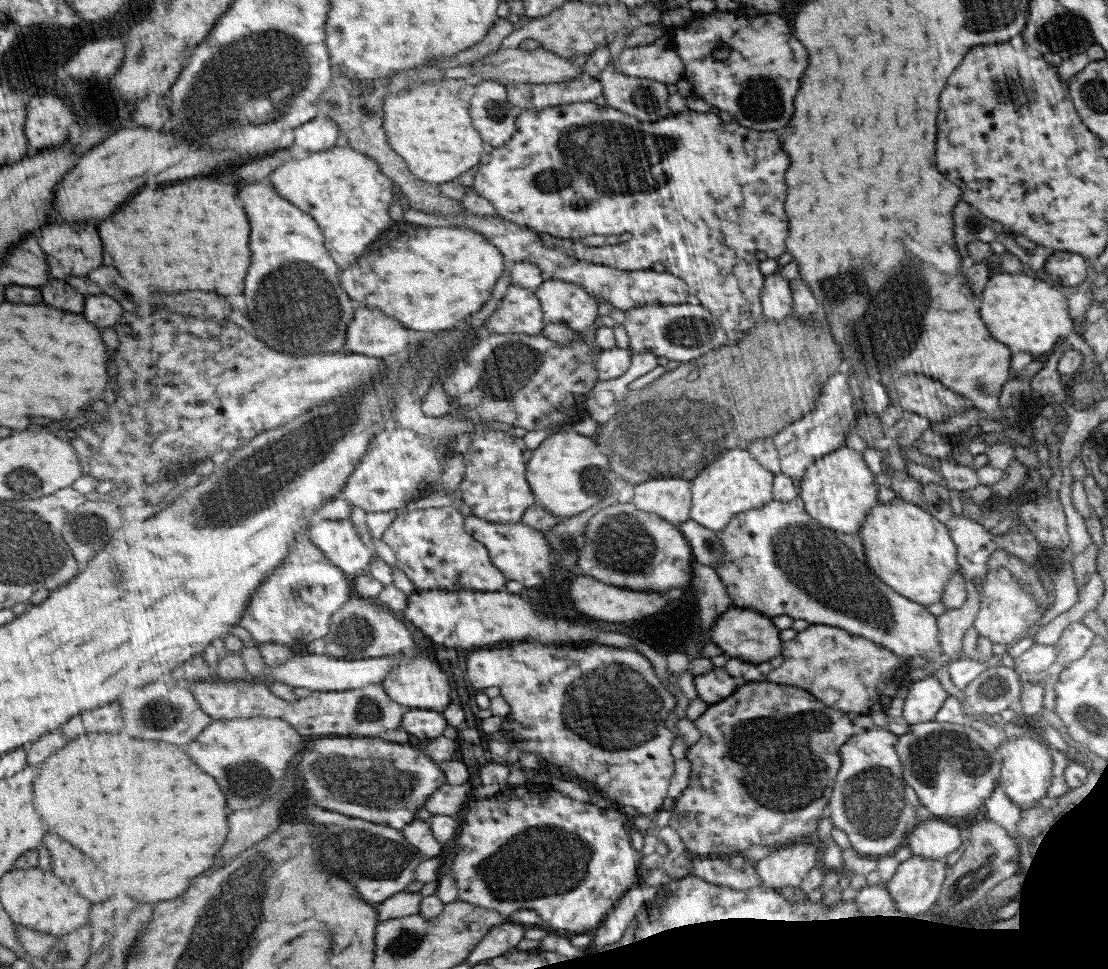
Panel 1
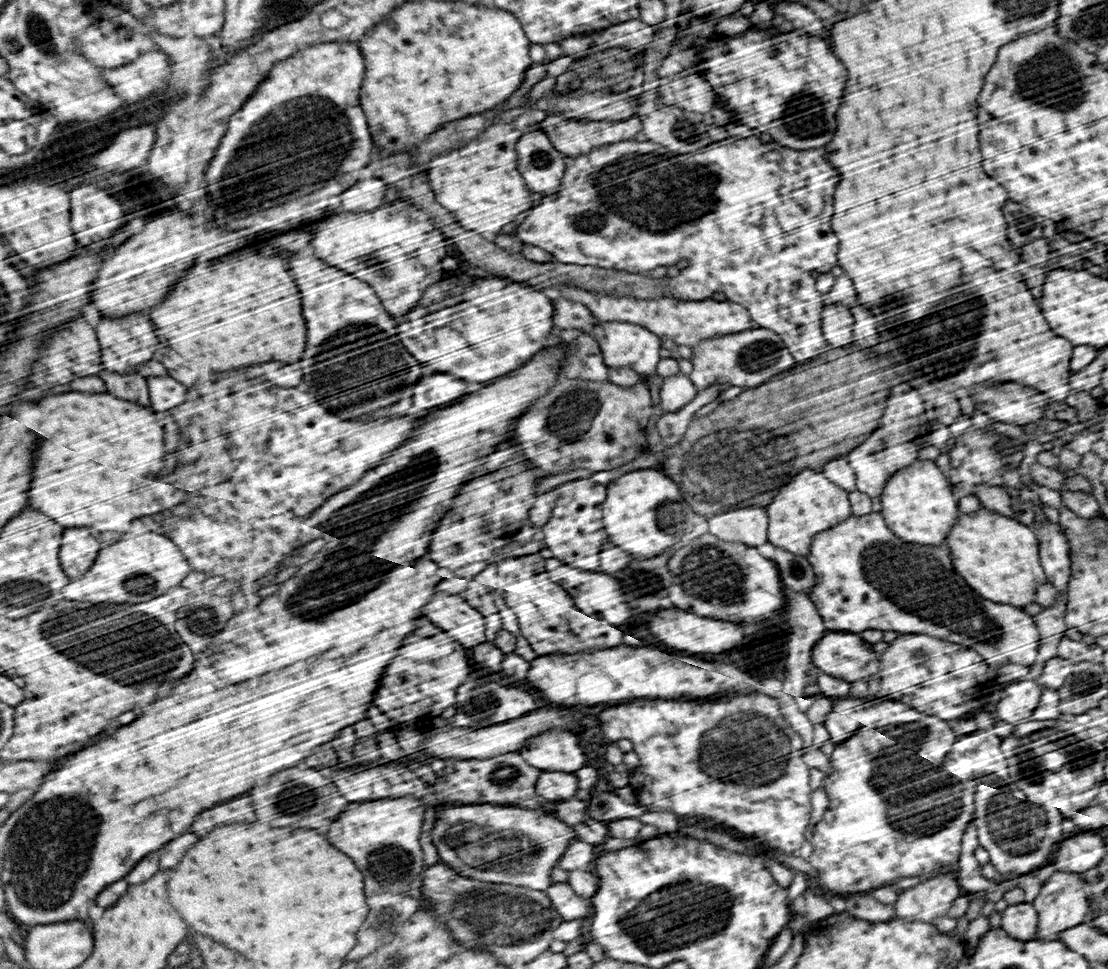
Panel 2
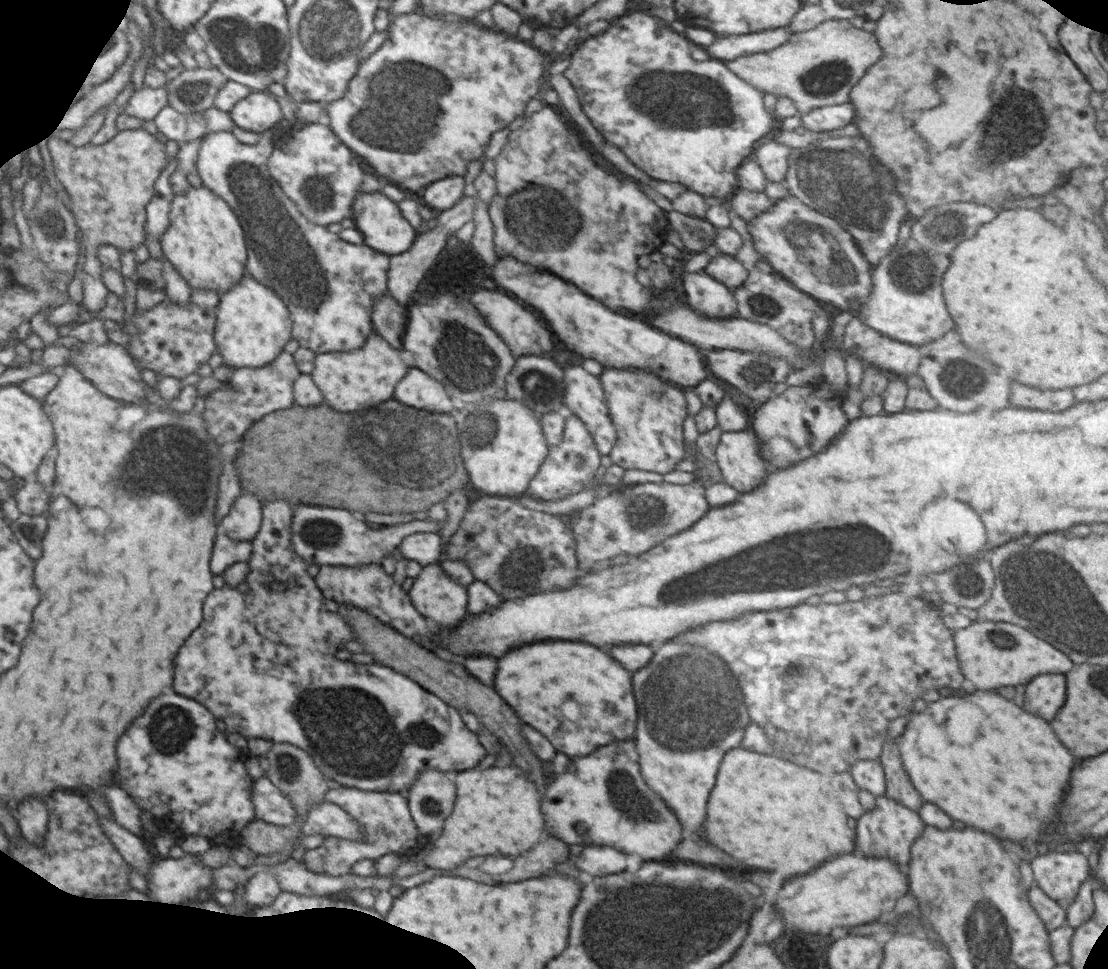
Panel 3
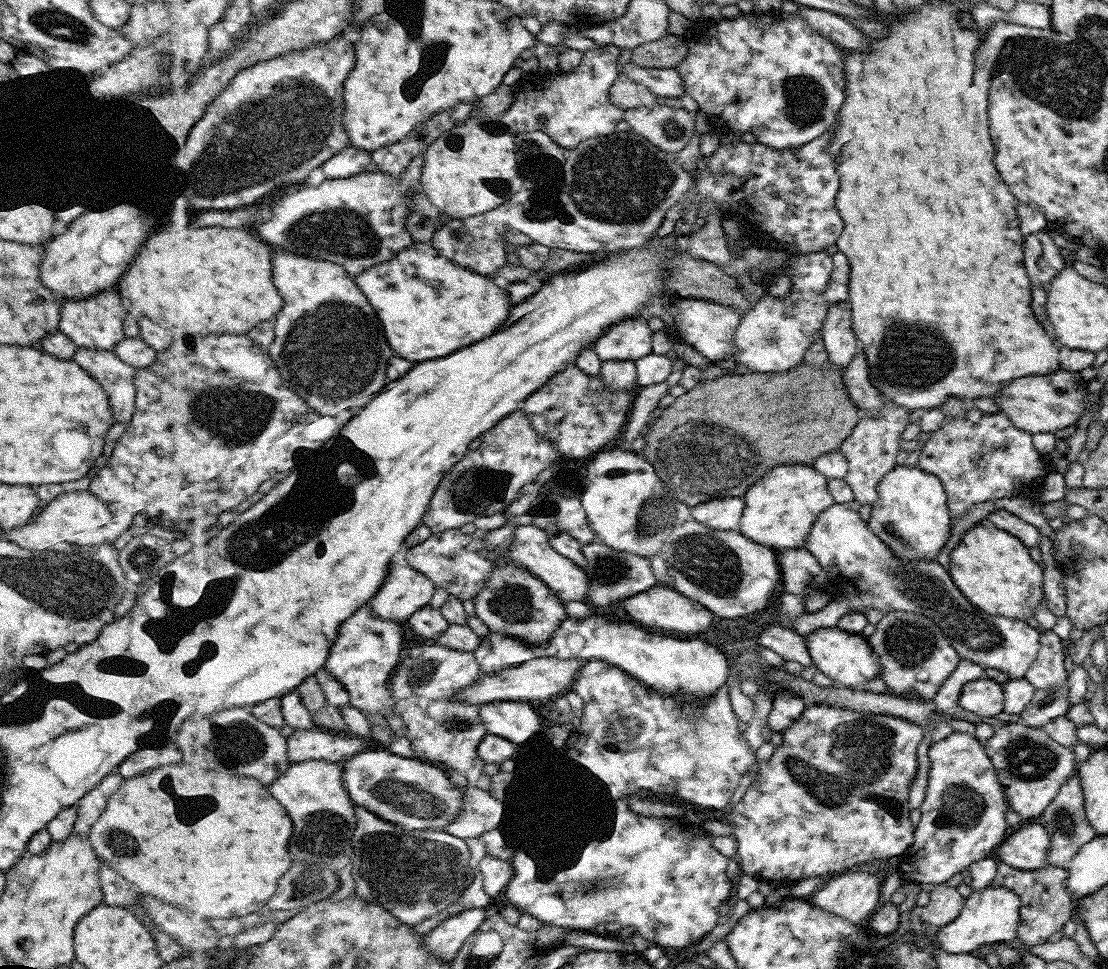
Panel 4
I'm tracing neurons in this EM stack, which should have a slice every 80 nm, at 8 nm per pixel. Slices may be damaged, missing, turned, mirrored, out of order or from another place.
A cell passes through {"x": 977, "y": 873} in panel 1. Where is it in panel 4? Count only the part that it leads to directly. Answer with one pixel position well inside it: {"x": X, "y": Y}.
{"x": 1065, "y": 823}

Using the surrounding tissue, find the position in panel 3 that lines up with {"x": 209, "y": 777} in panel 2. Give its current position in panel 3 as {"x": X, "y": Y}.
{"x": 1031, "y": 438}

